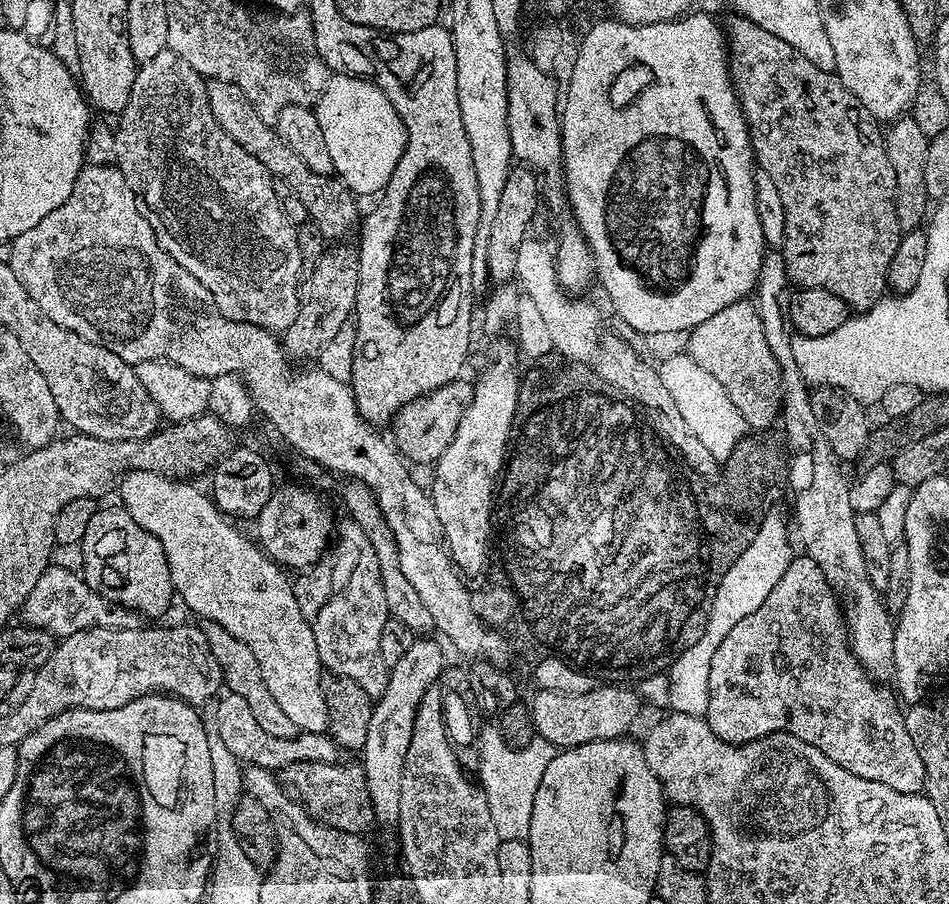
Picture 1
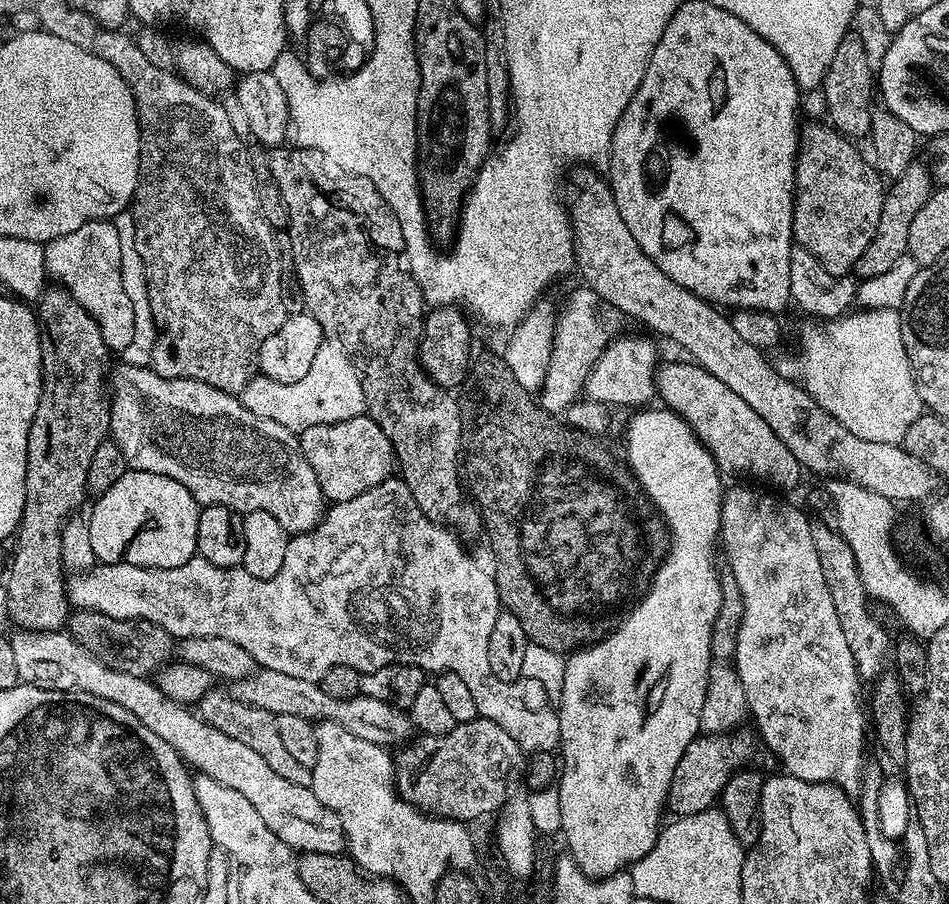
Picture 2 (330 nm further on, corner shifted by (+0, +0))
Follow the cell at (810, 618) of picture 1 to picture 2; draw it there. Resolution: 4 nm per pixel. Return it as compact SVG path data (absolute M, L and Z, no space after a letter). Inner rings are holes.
M701 734L686 746L686 754L678 761L678 770L674 770L674 778L670 782L668 802L669 813L677 817L693 816L702 810L713 807L720 799L720 791L726 782L745 767L744 764L752 756L752 740L748 736L729 735L727 738L713 738ZM729 739L729 740L728 740Z

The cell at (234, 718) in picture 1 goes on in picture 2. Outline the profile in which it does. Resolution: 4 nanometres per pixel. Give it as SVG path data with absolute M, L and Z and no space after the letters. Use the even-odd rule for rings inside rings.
M213 690L206 693L200 700L198 715L207 724L214 726L214 730L222 730L222 734L230 734L230 738L242 742L242 746L250 746L250 750L256 751L266 761L266 766L270 766L270 770L274 770L274 774L288 779L289 782L298 782L298 786L311 785L312 770L302 766L302 762L297 762L286 750L282 738L278 735L276 716L270 710L250 706L232 695L231 691L219 692L219 690Z

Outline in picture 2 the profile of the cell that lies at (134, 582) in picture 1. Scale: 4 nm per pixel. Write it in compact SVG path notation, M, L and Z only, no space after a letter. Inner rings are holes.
M127 471L106 490L106 494L95 497L96 505L92 513L86 516L90 530L90 546L94 546L94 554L101 564L129 564L143 568L173 568L182 566L189 558L196 555L196 539L198 538L198 518L201 505L196 503L190 490L182 486L182 482L174 482L174 478L166 478L162 474Z

